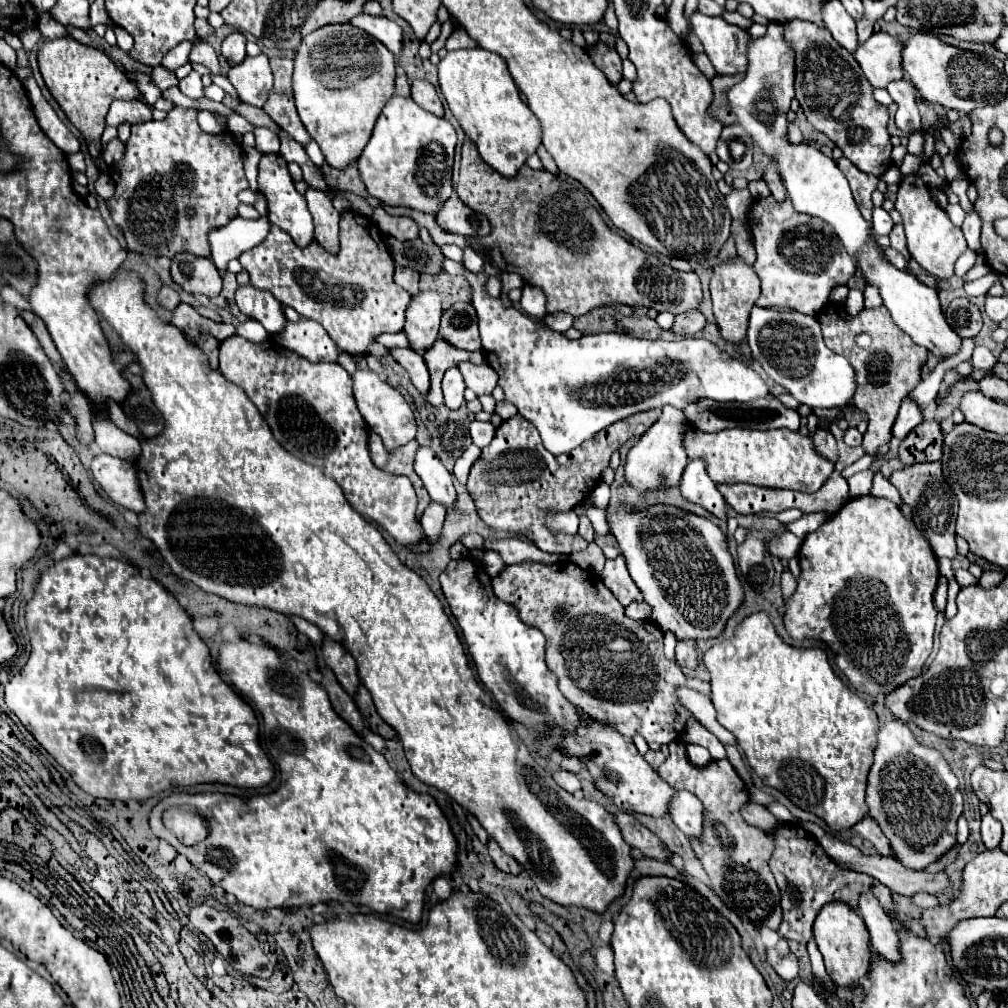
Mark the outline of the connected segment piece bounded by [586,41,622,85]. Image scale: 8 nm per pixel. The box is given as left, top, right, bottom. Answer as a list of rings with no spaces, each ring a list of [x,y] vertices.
[[[598,41],[596,45],[586,45],[586,51],[590,55],[590,59],[594,61],[594,65],[598,69],[602,69],[602,73],[608,77],[608,81],[612,85],[618,85],[622,79],[622,59],[618,55],[618,51],[610,45],[606,45],[604,41]]]

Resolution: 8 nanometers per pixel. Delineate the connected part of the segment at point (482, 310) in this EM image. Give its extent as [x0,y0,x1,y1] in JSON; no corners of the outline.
[442,257,770,455]

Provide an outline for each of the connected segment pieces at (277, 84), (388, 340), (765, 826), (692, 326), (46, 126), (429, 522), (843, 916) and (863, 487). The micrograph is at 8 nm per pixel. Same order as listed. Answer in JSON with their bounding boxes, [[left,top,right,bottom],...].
[[264,57,312,147],[376,333,410,349],[740,801,778,833],[672,311,706,335],[24,77,80,155],[420,503,446,537],[814,901,872,987],[848,469,874,497]]

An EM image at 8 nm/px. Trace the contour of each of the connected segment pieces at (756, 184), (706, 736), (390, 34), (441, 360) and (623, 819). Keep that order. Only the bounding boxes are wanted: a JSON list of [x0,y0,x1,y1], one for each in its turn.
[[748,178,771,199],[680,719,726,759],[350,13,402,55],[424,337,484,405],[614,813,668,861]]

